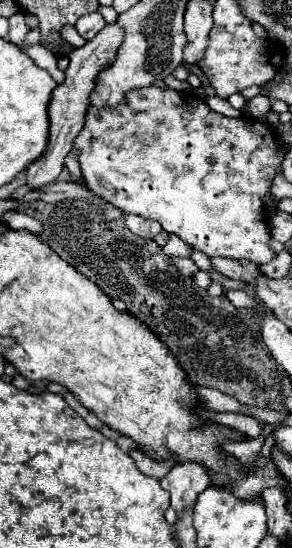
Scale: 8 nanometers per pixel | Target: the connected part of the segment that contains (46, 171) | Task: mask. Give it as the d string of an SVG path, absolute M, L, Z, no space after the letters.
M110 23L94 39L90 39L84 47L74 49L68 55L70 65L66 69L66 81L54 89L52 101L48 105L48 117L50 117L48 149L40 157L40 161L34 161L26 169L26 185L28 187L42 189L44 185L56 181L56 177L60 175L60 171L64 167L64 157L68 155L68 151L72 149L72 141L78 137L78 133L84 127L84 115L86 115L86 109L88 109L88 103L90 103L90 93L94 89L94 77L98 77L98 73L102 69L106 69L106 65L112 63L112 57L114 57L116 49L120 47L120 41L122 41L120 27L116 23Z

